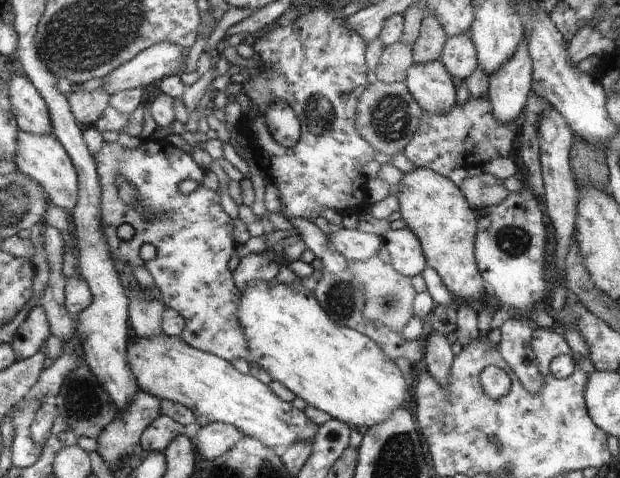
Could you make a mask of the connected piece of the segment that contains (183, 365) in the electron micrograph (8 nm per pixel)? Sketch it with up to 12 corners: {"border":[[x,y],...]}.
{"border":[[165,334],[132,335],[141,391],[273,450],[317,437],[268,384]]}

